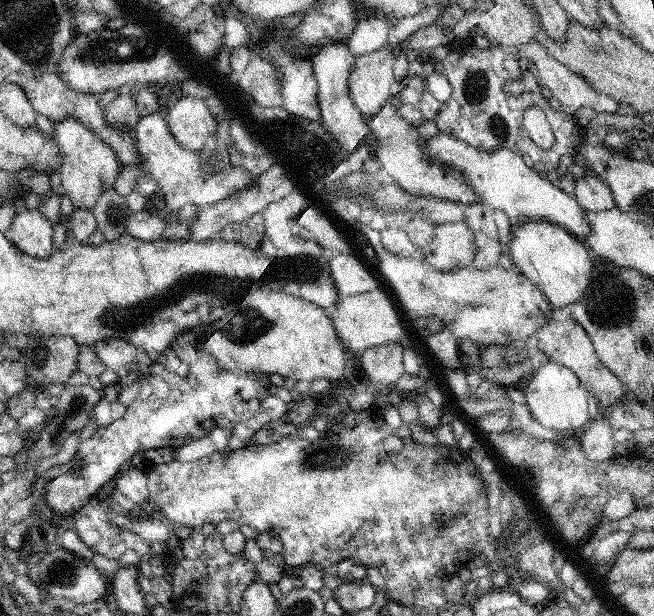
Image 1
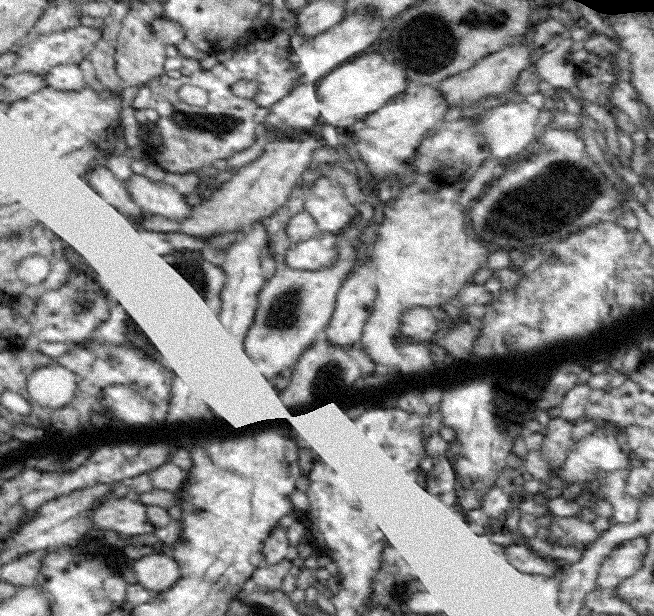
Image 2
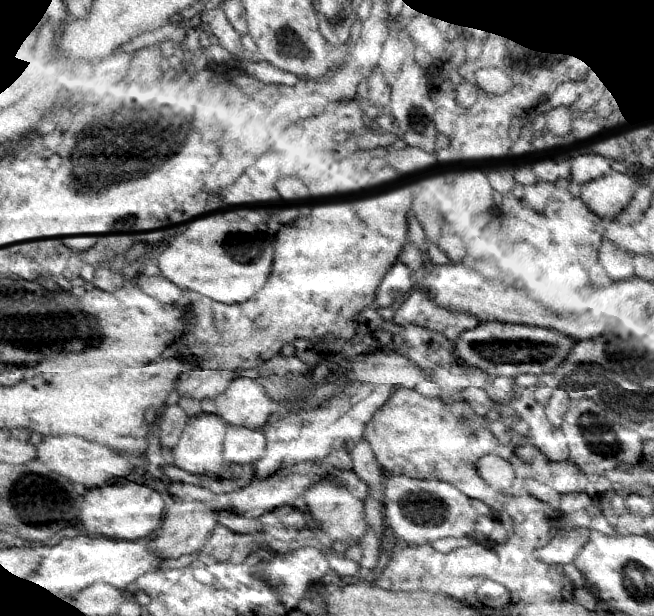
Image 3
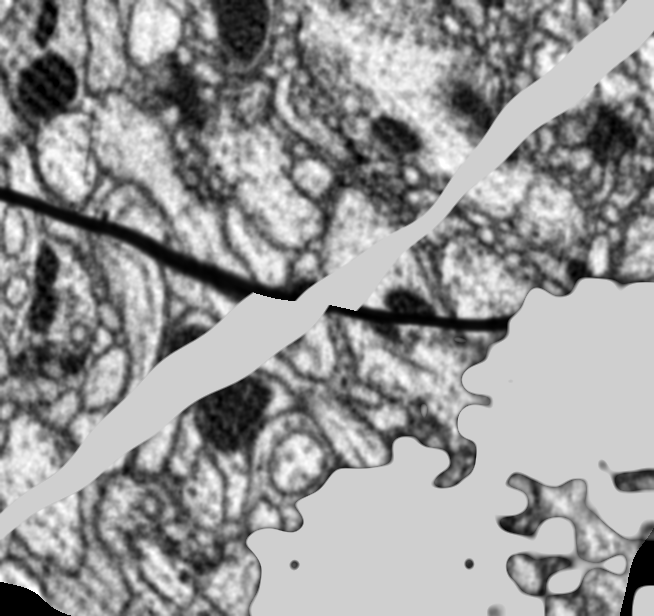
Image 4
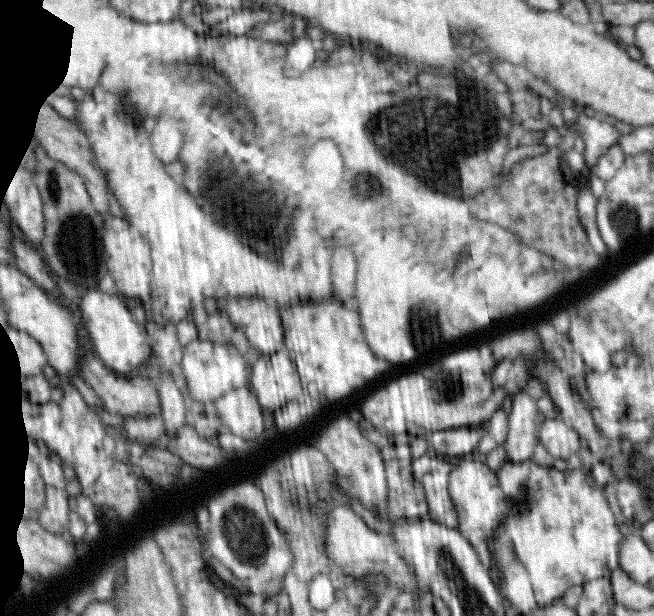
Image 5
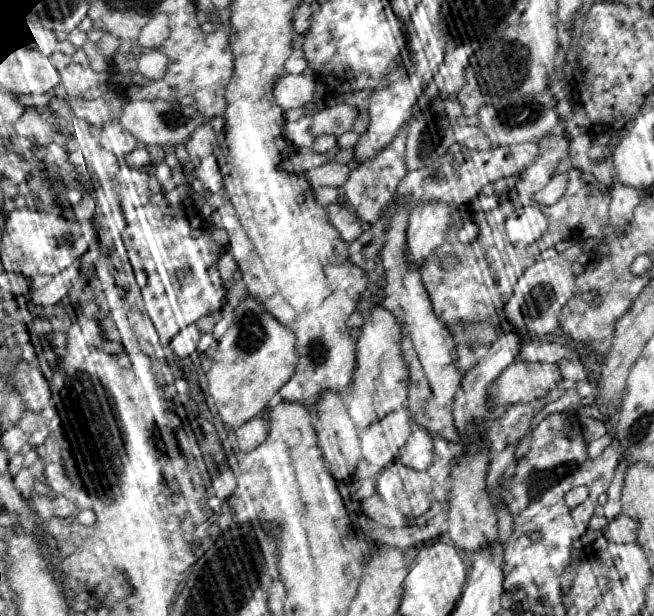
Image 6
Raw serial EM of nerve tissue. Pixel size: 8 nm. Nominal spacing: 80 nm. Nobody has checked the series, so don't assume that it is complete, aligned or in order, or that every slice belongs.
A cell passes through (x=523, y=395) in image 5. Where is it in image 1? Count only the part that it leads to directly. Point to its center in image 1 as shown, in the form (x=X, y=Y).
(x=88, y=171)

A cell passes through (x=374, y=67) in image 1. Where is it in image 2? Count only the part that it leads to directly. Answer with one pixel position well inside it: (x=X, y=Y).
(x=160, y=200)

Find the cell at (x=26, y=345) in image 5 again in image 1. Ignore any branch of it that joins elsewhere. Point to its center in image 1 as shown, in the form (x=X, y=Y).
(x=594, y=194)

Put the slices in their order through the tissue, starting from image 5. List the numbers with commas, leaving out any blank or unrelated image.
5, 3, 6, 2, 4, 1

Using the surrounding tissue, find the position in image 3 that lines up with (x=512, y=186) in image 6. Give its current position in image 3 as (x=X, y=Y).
(x=524, y=444)

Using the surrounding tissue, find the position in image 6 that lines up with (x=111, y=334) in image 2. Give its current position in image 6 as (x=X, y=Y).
(x=500, y=301)

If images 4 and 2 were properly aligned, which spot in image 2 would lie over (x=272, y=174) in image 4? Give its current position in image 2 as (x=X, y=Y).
(x=405, y=288)

